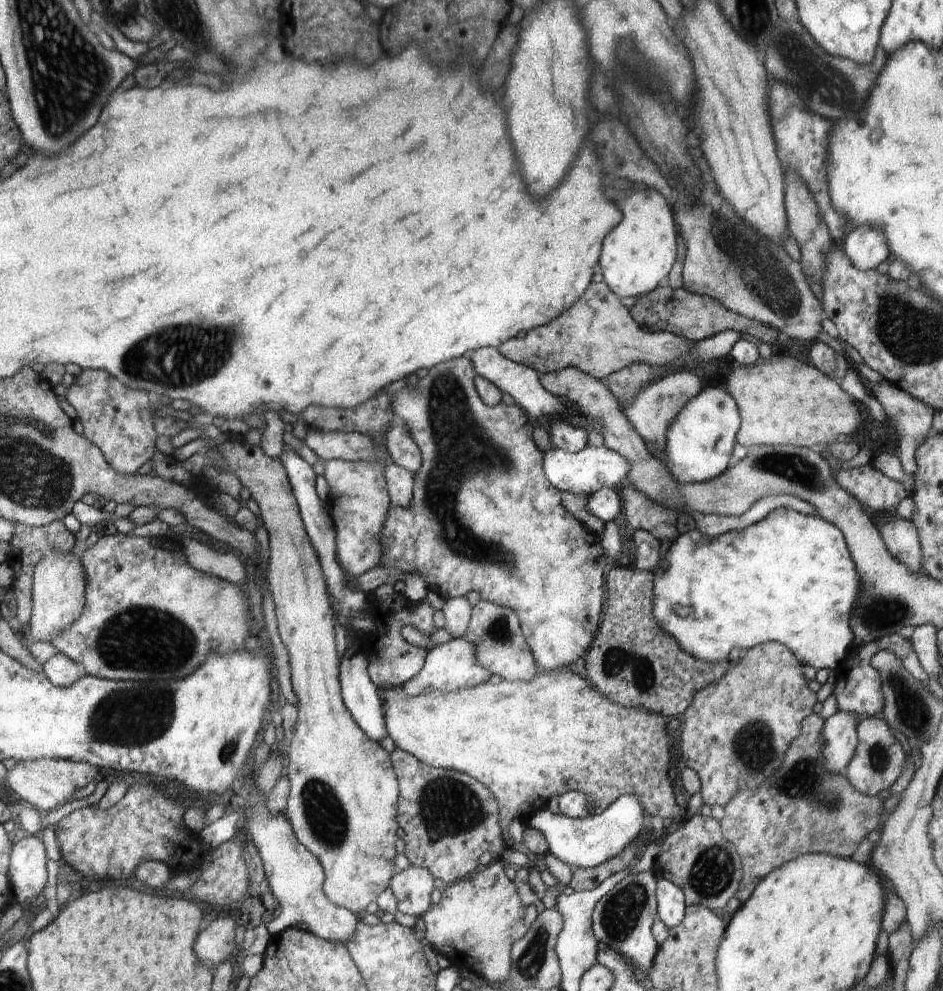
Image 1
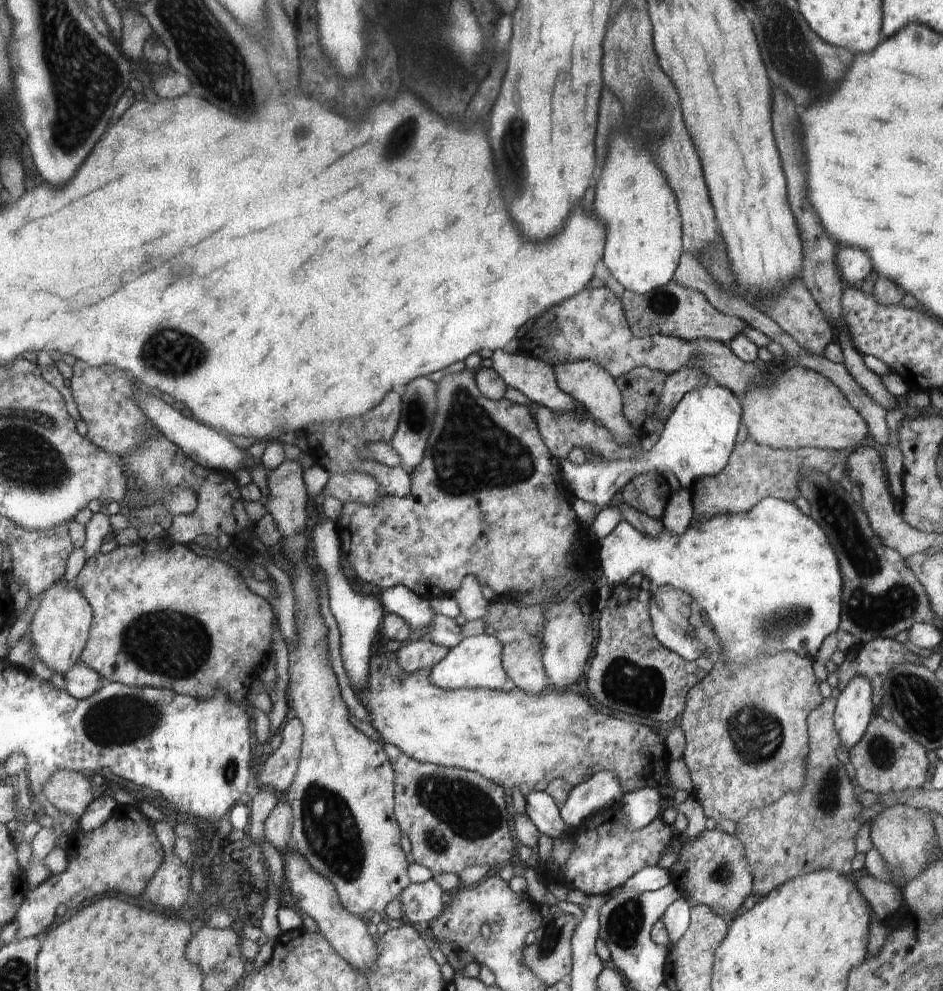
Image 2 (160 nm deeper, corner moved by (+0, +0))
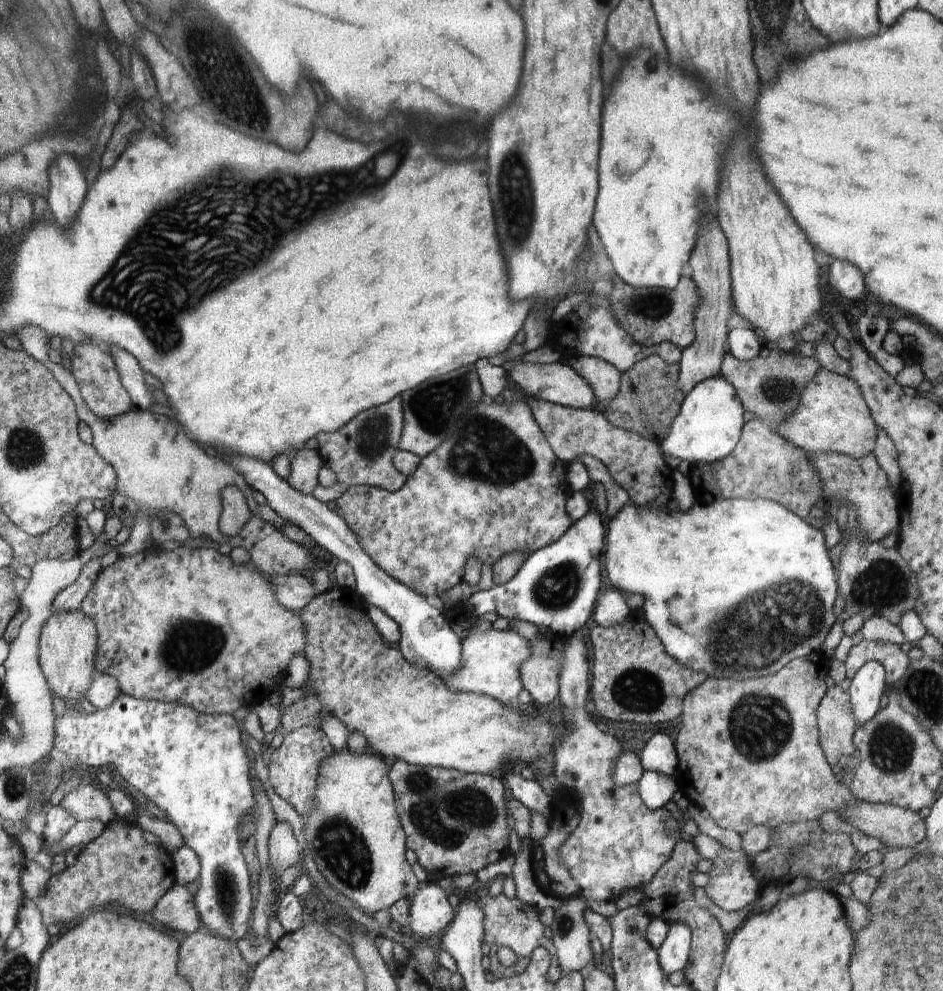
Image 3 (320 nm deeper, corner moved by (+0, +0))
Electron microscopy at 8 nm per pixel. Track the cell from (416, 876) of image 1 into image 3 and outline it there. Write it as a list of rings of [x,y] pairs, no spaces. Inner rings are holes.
[[[432,882],[424,883],[409,903],[410,928],[422,938],[443,935],[456,918],[456,910],[448,903],[443,889]]]

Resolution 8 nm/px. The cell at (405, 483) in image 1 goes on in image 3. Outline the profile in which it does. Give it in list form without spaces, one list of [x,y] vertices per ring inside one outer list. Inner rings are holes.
[[[399,396],[394,397],[386,404],[358,413],[342,429],[317,435],[317,450],[322,456],[324,466],[329,466],[337,474],[337,480],[344,488],[378,487],[396,492],[404,488],[408,480],[393,462],[394,456],[400,450],[399,442],[403,436],[404,424],[404,404]]]

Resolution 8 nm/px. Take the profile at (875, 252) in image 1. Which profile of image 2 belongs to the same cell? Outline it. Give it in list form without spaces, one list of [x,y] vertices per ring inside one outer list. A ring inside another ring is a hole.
[[[844,246],[837,251],[837,268],[844,283],[850,287],[860,287],[864,278],[874,270],[867,253]]]

